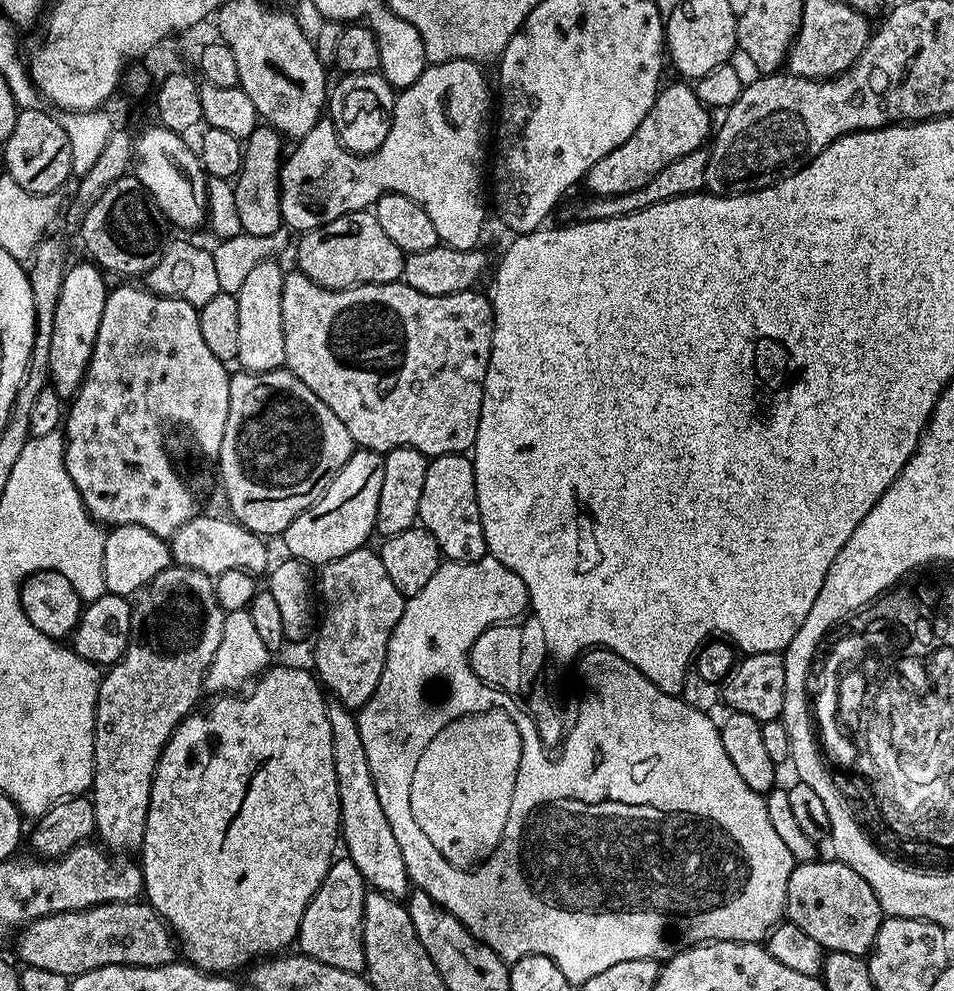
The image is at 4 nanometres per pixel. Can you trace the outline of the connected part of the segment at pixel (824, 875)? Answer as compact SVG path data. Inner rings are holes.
M817 858L793 867L786 890L787 919L814 938L828 952L841 952L867 957L871 952L880 924L886 919L884 911L870 890L870 882L862 874L854 874L850 866L835 858Z

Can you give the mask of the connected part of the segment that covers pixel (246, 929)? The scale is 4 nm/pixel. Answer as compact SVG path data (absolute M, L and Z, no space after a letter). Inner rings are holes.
M272 666L251 685L252 692L217 695L213 699L216 701L205 712L193 711L176 727L176 732L168 739L160 755L150 790L146 834L138 852L141 856L138 863L144 870L143 895L172 929L183 959L203 972L236 974L239 968L247 969L257 958L283 953L287 949L284 947L299 937L302 914L306 914L306 906L323 884L334 859L332 851L338 848L341 839L340 803L338 778L334 774L334 746L330 738L329 701L319 679L309 669L308 672L304 668Z

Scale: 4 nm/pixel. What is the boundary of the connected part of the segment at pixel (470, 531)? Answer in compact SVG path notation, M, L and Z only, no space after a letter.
M467 455L437 456L429 463L426 482L422 485L418 520L430 534L434 534L434 542L438 542L441 557L449 561L469 564L489 555L478 510L476 479L472 461Z

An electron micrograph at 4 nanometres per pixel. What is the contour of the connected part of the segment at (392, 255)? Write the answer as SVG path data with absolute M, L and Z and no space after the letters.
M371 211L342 214L334 222L303 233L296 244L295 267L323 288L356 288L359 284L395 284L404 275L405 252L378 226Z

